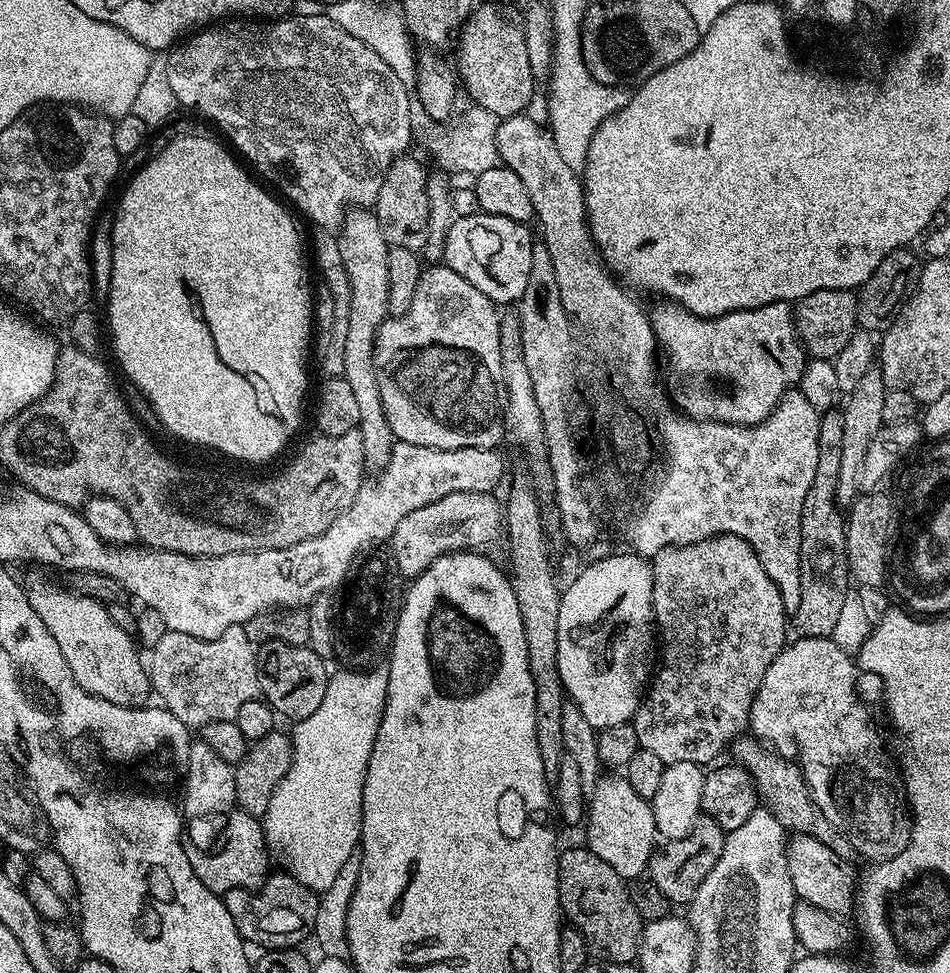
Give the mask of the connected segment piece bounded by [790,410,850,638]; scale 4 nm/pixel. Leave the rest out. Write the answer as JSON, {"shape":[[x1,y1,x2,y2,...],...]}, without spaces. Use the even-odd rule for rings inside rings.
{"shape":[[843,411,824,412,820,417,820,433,818,434,818,470,814,470,814,482,810,482,810,490,806,493,806,502,802,502,802,546,800,547,800,577,802,590,798,606,791,613,790,624,797,628,801,637,831,637,842,602,850,595,850,573,846,546,844,545,844,524,842,512,838,507,836,491,840,485,840,467,842,466,842,422]]}

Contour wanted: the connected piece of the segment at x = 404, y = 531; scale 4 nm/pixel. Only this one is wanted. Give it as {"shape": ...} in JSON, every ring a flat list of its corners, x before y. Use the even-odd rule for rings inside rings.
{"shape":[[492,492,446,494,446,498,438,498,438,502,430,502,430,506,406,514,406,518,398,522,390,541,390,556,396,571,401,577,415,578,446,554,483,549,483,544,490,543,499,532,501,535,505,523,501,501,494,497]]}

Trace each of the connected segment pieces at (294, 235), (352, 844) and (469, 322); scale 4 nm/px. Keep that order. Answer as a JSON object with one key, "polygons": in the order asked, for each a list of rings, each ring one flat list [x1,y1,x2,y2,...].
{"polygons":[[[176,136,149,164,142,165,136,177,125,186,116,208,116,221,112,224,112,273,108,276,106,328,112,331,112,348,121,370,140,387,153,414,170,435,200,448,213,448,232,460,264,464,291,442,300,424,304,391,308,388,310,341,314,336,314,288,310,280,308,284,304,248,300,245,300,232,292,221,293,213,263,183,255,184,253,173,225,148,208,136]],[[340,670,328,677,326,694,322,706,310,714,310,718,295,721,291,729,292,761,274,794,270,806,266,806,262,817,264,841,273,853,280,852,284,859,283,871,302,886,317,894,333,885,338,870,346,863,360,843,362,822,362,786,366,782,366,766,370,762,370,750,374,750,374,738,382,722,382,714,388,697,387,671]],[[447,266,428,267,420,273,410,310,401,316,389,316,376,335,374,360,386,422,390,422,392,435,401,444,438,450,499,449,500,440,502,444,506,436,504,407,508,401,500,349,501,313,482,290,474,290,462,274,454,274]]]}

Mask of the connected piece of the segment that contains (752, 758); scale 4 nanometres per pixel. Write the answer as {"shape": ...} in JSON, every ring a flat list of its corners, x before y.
{"shape":[[748,734,732,741,731,752,731,759,750,774,759,803,775,816,780,817,780,825,783,828,793,830,802,836,818,838,818,842,822,842,822,846,830,846,830,850,834,850,834,854,842,862,853,859,851,842,844,837,843,832,832,825,830,818,826,818,826,814,822,814,818,802,814,802,812,791,808,789,806,778,795,759,779,756,777,752,773,752,771,748]]}

